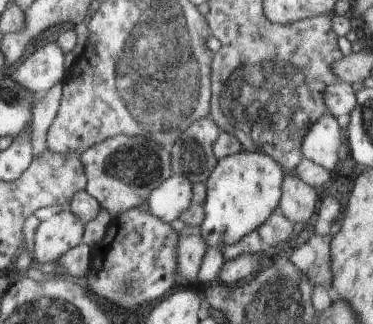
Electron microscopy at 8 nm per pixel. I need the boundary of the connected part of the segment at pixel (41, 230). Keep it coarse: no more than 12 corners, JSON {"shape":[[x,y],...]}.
{"shape":[[69,208],[38,224],[34,265],[58,262],[82,242]]}

